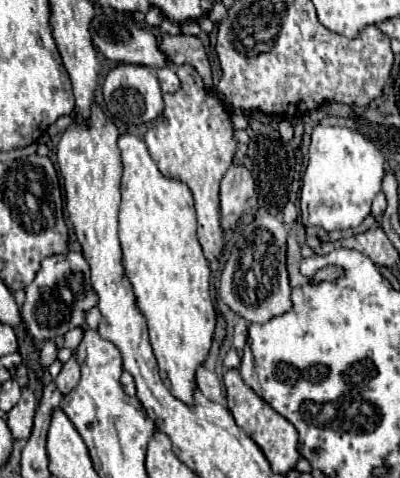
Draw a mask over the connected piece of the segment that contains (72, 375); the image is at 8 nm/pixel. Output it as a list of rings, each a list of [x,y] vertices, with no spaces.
[[[72,353],[72,357],[64,363],[60,375],[56,377],[56,385],[58,385],[60,393],[66,395],[66,393],[70,393],[70,389],[74,389],[78,385],[78,381],[80,381],[80,365],[78,365],[76,353]]]

